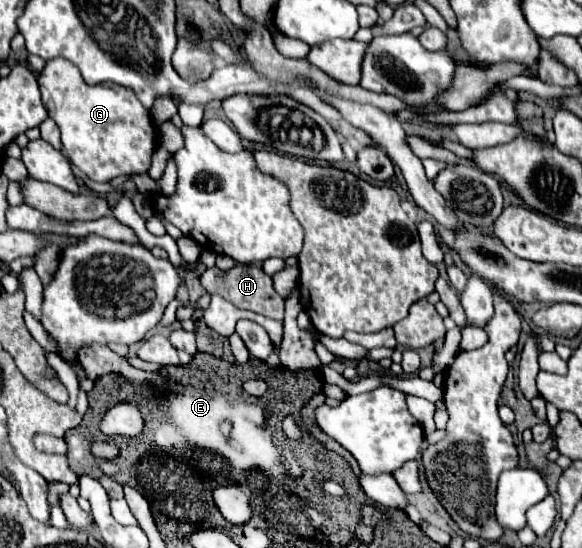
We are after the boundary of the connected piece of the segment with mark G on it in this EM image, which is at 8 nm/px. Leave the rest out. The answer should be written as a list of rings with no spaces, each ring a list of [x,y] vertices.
[[[60,57],[46,63],[38,75],[38,85],[48,115],[60,127],[66,153],[90,181],[108,183],[120,175],[148,173],[160,133],[132,89],[114,83],[86,85],[78,67]]]

